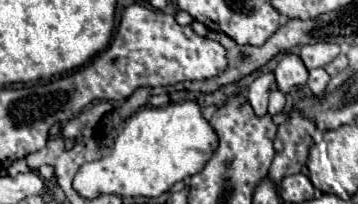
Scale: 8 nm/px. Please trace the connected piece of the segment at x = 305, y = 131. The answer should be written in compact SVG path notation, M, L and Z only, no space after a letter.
M293 112L289 120L279 126L275 138L275 158L269 168L269 178L275 186L281 184L283 176L301 172L315 134L315 124L305 120L299 112Z

